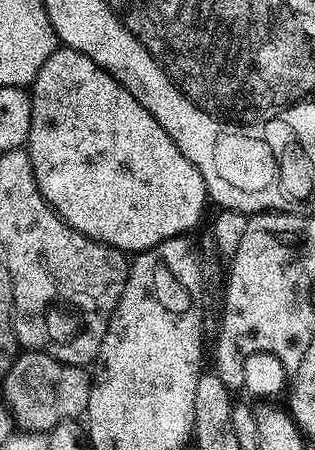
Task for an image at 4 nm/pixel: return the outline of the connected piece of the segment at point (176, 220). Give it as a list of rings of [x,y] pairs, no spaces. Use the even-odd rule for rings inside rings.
[[[54,48],[47,63],[43,63],[43,67],[39,67],[39,71],[35,75],[31,86],[31,96],[33,106],[31,107],[31,131],[27,142],[27,152],[31,159],[31,167],[35,171],[35,183],[45,202],[75,231],[79,231],[99,243],[115,247],[126,255],[136,255],[167,239],[188,234],[190,232],[188,229],[193,229],[200,223],[201,216],[205,213],[205,205],[207,206],[203,175],[199,175],[199,171],[191,163],[191,159],[187,159],[187,155],[183,155],[183,151],[179,151],[179,147],[173,142],[171,135],[167,135],[167,131],[163,131],[163,127],[159,127],[159,123],[153,118],[151,111],[147,111],[147,107],[143,107],[143,103],[139,103],[139,99],[135,99],[135,95],[131,95],[131,91],[123,88],[112,75],[103,71],[103,67],[99,67],[87,55],[74,49]]]

